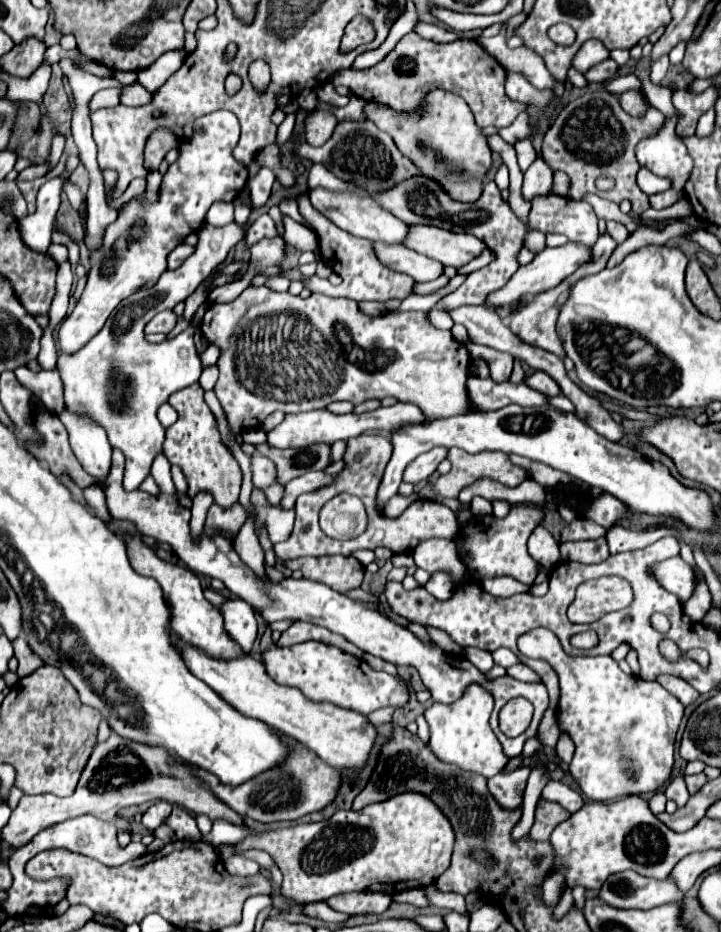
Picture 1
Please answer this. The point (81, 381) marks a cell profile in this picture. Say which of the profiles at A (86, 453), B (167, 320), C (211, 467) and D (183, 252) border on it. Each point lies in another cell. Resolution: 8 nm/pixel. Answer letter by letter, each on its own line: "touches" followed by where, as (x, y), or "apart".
A: touches (95, 421)
B: touches (153, 317)
C: touches (180, 389)
D: touches (183, 260)

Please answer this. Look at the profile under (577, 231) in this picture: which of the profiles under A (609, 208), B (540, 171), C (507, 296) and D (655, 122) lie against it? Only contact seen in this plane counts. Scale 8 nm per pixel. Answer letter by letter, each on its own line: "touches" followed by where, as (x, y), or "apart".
A: touches (592, 208)
B: touches (541, 197)
C: touches (581, 242)
D: touches (575, 200)

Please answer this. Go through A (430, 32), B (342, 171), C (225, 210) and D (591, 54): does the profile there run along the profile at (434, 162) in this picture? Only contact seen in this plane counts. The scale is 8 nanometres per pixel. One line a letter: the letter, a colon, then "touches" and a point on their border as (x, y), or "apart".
A: apart
B: touches (395, 144)
C: apart
D: apart

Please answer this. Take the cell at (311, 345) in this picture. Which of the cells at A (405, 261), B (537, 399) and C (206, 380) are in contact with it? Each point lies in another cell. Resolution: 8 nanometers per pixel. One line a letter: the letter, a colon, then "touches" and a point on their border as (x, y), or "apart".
A: apart
B: touches (466, 394)
C: touches (216, 376)

